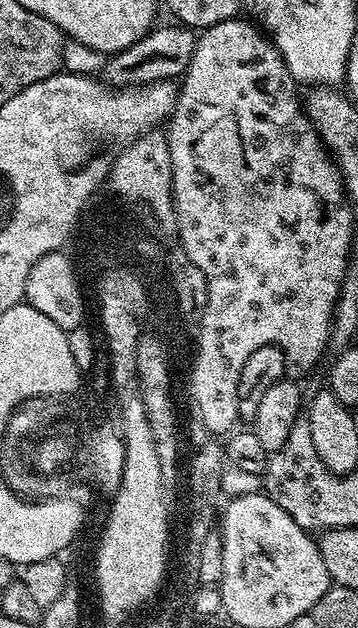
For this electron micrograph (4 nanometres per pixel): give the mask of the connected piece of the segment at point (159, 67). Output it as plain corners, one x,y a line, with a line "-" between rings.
172,25
176,27
153,26
152,30
144,35
134,45
130,45
125,51
117,51
105,62
102,72
103,82
117,89
131,89
142,87
145,83
162,83
165,81
176,81
184,74
184,70
190,65
190,57
194,57
196,48
197,32
193,28
183,25

